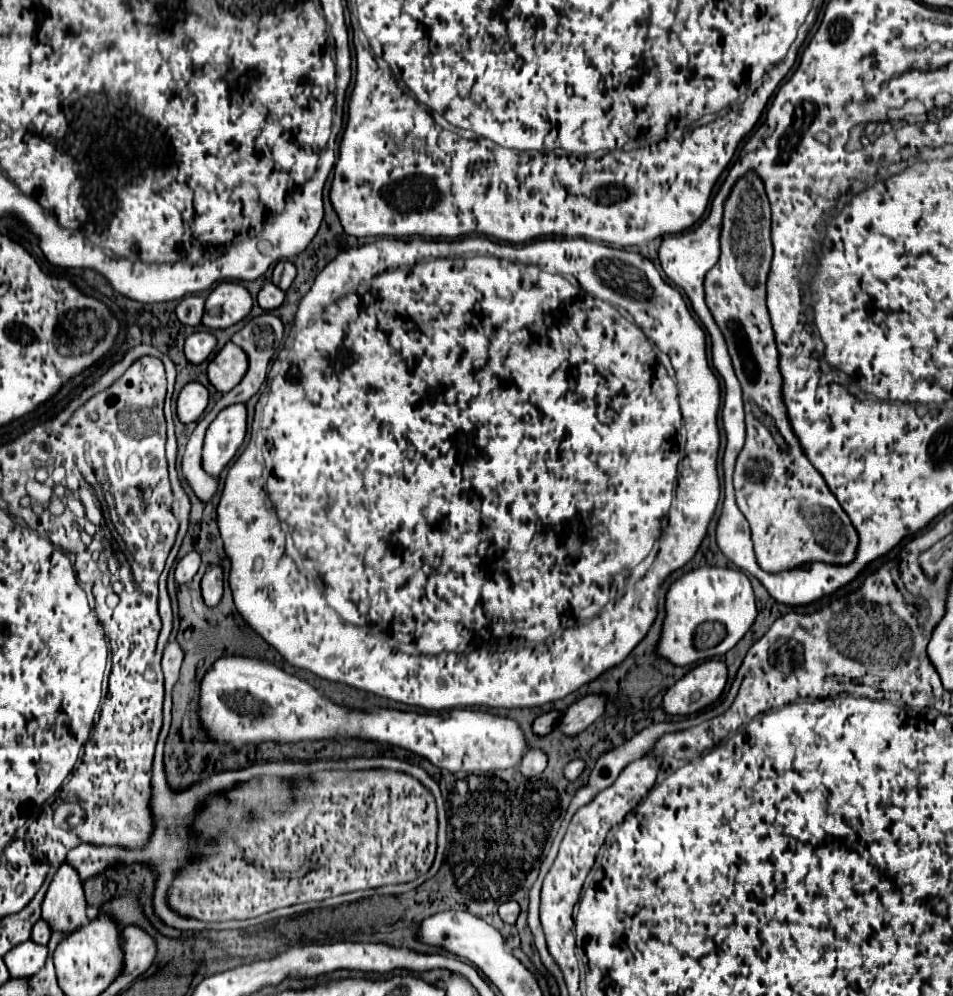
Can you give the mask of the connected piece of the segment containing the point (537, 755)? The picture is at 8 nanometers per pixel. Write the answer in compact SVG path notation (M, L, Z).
M539 747L529 749L521 761L521 773L525 777L535 777L547 767L547 753Z

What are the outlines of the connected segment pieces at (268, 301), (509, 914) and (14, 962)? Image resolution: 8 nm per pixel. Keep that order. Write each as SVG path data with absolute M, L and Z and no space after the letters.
M267 283L267 285L259 291L259 295L257 295L257 301L259 301L259 305L261 305L265 311L277 309L277 307L283 303L283 299L285 299L285 293L283 293L279 287L275 287L273 283Z
M507 901L507 903L503 903L501 907L499 907L499 915L501 915L501 919L505 921L505 923L515 923L517 921L517 917L519 917L519 903L515 903L515 901Z
M35 941L19 943L19 947L13 947L3 959L11 977L29 977L43 969L47 959L47 947Z

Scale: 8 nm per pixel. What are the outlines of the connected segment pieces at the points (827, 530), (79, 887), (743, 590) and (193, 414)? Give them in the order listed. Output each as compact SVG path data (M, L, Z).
M747 173L725 203L721 257L705 277L705 299L721 327L735 373L743 387L747 441L735 465L735 493L751 525L757 563L765 571L783 571L809 561L845 565L853 561L857 531L829 491L821 473L803 455L783 403L783 377L771 317L767 311L767 275L771 269L771 211L761 179Z
M63 863L53 875L43 899L43 919L53 931L71 933L87 923L85 905L83 881L77 869L69 863Z
M711 565L693 569L677 579L667 593L667 617L657 653L675 665L725 655L749 631L755 617L755 595L745 573Z
M189 381L177 399L177 415L183 423L191 423L201 417L209 403L209 391L199 381Z

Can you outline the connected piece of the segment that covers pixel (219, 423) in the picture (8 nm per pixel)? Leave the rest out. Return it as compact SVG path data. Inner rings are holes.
M245 403L225 407L207 429L203 445L203 469L219 475L235 457L247 435L247 409Z

